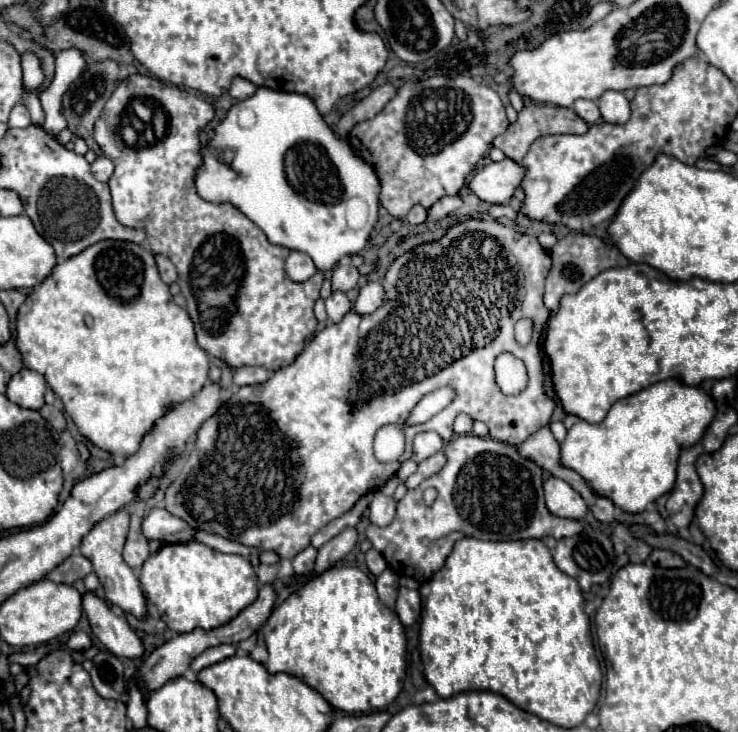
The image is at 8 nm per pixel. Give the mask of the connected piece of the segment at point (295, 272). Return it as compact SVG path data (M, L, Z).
M291 251L291 255L287 257L287 263L285 263L285 271L291 281L301 283L301 281L307 281L309 277L313 277L317 269L309 255L305 255L301 251Z

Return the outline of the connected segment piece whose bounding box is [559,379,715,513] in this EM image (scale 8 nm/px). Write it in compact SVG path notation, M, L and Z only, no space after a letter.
M667 379L659 381L631 397L625 397L617 401L607 417L601 423L587 423L587 421L577 421L569 431L561 447L561 457L559 461L563 467L573 469L579 473L595 491L595 495L603 495L615 503L615 507L623 509L625 513L643 513L649 503L653 503L657 497L663 493L671 491L675 483L675 469L677 469L677 457L681 453L681 447L691 447L697 443L703 433L707 431L707 425L715 417L715 407L713 399L707 391L701 387L687 387L677 379Z

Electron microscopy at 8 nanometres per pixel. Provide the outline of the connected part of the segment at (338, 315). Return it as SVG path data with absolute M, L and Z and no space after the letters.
M333 291L325 299L325 305L327 305L327 315L329 315L331 323L339 323L343 319L343 315L351 311L351 303L343 291Z

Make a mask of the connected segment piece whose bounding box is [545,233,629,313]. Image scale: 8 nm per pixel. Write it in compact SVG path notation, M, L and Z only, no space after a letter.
M571 233L567 237L563 237L561 241L557 241L557 245L551 249L551 259L553 259L553 267L547 275L547 287L545 287L545 307L555 313L559 307L559 299L567 293L577 293L587 281L591 281L595 275L599 275L605 269L611 267L623 267L629 261L619 253L619 249L615 245L607 245L597 237L589 237L589 235L579 235L579 233Z

